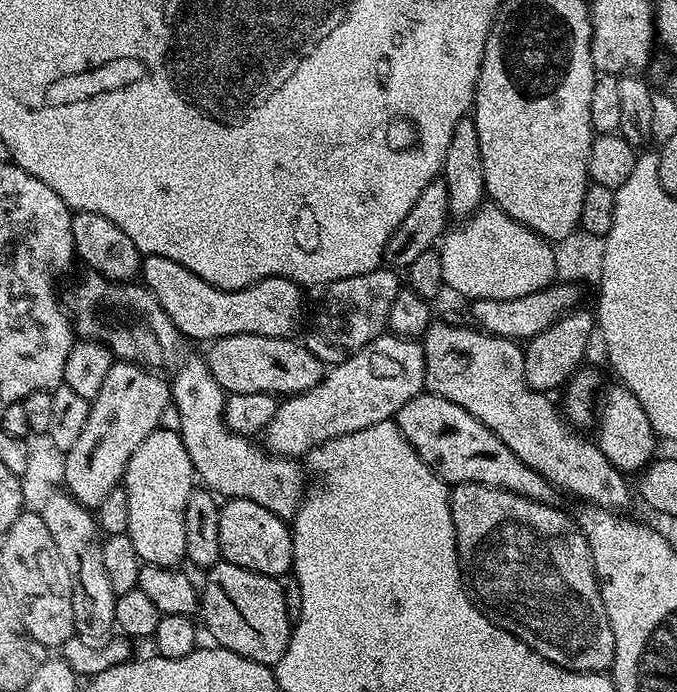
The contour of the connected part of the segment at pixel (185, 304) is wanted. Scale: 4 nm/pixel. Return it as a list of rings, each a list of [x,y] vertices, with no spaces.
[[[144,256],[139,275],[145,288],[158,298],[162,310],[174,326],[189,341],[221,340],[234,334],[291,337],[304,316],[304,296],[301,285],[281,276],[271,276],[242,290],[222,290],[198,278],[186,266],[170,262],[170,258]]]

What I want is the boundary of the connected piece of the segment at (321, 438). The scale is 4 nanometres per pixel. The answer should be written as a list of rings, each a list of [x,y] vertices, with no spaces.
[[[391,334],[379,336],[341,364],[329,367],[318,386],[281,399],[274,418],[264,427],[263,443],[273,456],[307,457],[320,444],[393,419],[410,398],[425,391],[425,374],[423,343]]]

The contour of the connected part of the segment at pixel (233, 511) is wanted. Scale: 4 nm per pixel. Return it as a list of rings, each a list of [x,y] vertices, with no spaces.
[[[225,499],[218,518],[218,546],[221,557],[234,566],[254,570],[263,576],[284,578],[292,572],[292,529],[266,506],[249,500]]]

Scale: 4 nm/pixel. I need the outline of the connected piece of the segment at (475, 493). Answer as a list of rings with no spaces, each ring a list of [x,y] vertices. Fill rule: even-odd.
[[[488,484],[455,485],[451,489],[448,501],[450,502],[452,521],[456,531],[456,558],[460,561],[460,571],[471,595],[483,605],[487,615],[491,616],[501,628],[504,628],[510,634],[514,634],[522,642],[526,642],[526,646],[533,648],[542,658],[546,658],[552,664],[556,664],[568,672],[607,673],[611,669],[614,654],[616,653],[614,630],[610,630],[610,618],[606,614],[606,606],[602,602],[600,581],[596,578],[588,539],[582,534],[579,523],[573,517],[571,520],[566,513],[559,512],[559,507],[550,504],[539,504],[536,500],[519,496],[513,492],[507,492],[505,488],[491,488]]]

